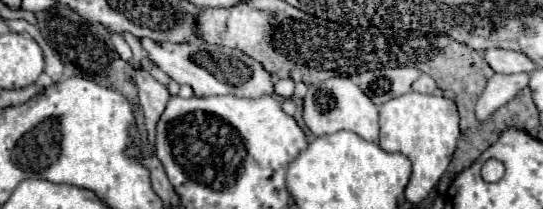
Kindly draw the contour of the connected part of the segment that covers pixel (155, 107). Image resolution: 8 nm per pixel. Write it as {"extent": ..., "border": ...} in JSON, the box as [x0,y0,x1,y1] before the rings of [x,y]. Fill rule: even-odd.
{"extent":[136,69,170,147],"border":[[[138,69],[136,71],[136,87],[138,87],[138,95],[140,95],[140,105],[144,109],[144,123],[148,129],[148,143],[154,147],[154,131],[156,131],[156,123],[162,115],[162,111],[166,109],[166,103],[170,99],[170,93],[164,85],[160,85],[148,71]]]}

